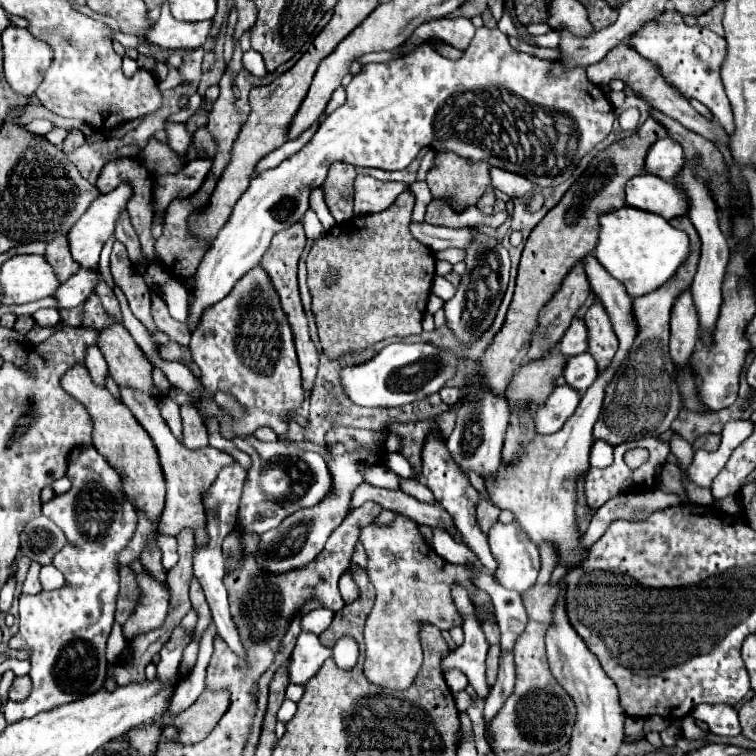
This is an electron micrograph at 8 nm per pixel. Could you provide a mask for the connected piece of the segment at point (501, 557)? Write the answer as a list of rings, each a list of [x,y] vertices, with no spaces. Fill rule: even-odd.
[[[494,523],[490,533],[488,533],[488,541],[490,541],[490,551],[492,557],[498,561],[494,579],[510,589],[516,591],[520,595],[524,595],[526,591],[530,591],[536,585],[538,579],[538,571],[540,571],[540,555],[538,555],[538,547],[524,535],[524,531],[520,531],[520,527],[516,527],[516,523]]]

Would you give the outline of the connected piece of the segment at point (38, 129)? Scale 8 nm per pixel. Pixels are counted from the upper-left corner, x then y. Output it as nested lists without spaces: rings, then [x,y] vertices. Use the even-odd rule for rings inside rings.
[[[36,119],[25,125],[28,131],[38,134],[46,134],[53,129],[53,124],[45,119]]]

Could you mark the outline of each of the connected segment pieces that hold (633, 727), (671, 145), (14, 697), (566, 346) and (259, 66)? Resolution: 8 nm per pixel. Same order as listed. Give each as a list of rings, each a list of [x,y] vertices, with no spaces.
[[[626,717],[626,723],[624,723],[624,733],[628,737],[642,737],[644,733],[644,721],[642,719],[632,719],[632,717]]]
[[[666,137],[654,143],[652,151],[648,151],[646,171],[658,177],[664,177],[666,181],[672,181],[676,179],[676,175],[680,175],[684,163],[686,163],[686,157],[684,157],[682,145],[672,137]]]
[[[28,675],[16,677],[10,687],[10,701],[24,701],[32,691],[32,681]]]
[[[580,317],[572,319],[572,325],[562,337],[560,351],[564,351],[566,355],[578,355],[578,353],[588,351],[588,329],[586,329],[584,319]]]
[[[255,50],[244,51],[242,63],[244,63],[244,69],[248,69],[252,75],[258,75],[258,77],[264,77],[266,75],[263,57]]]

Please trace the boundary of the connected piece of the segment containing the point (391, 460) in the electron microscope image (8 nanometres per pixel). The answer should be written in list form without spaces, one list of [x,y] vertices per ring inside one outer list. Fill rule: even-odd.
[[[388,453],[386,455],[386,467],[390,471],[394,471],[396,475],[400,475],[400,477],[406,477],[406,479],[414,477],[414,471],[412,471],[410,463],[400,453]]]

